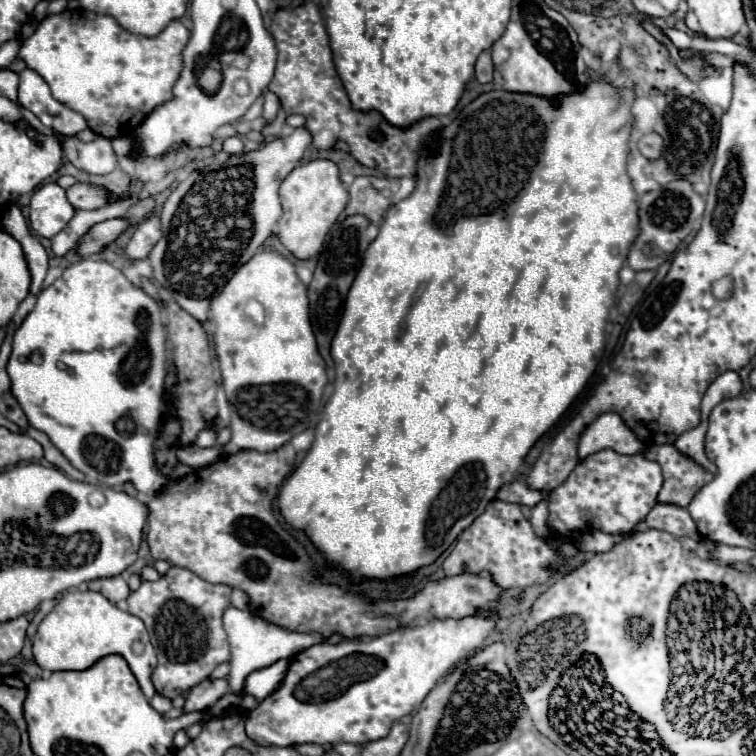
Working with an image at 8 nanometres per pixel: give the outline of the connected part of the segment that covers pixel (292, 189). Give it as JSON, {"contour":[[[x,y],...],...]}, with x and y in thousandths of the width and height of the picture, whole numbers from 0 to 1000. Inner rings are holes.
{"contour":[[[413,210],[389,221],[373,239],[370,266],[376,284],[365,298],[365,311],[370,313],[373,324],[394,343],[410,343],[427,331],[437,300],[444,295],[447,284],[460,269],[460,253],[452,247],[444,216],[437,210]]]}

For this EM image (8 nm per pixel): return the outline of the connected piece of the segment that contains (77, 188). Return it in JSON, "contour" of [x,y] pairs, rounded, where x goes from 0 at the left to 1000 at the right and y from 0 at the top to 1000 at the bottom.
{"contour":[[[98,242],[90,253],[90,266],[101,276],[132,276],[143,269],[146,253],[138,245],[124,245],[124,242]]]}

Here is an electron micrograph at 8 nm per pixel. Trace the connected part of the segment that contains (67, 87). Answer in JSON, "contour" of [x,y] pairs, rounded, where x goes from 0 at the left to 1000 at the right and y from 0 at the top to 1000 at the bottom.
{"contour":[[[95,12],[77,20],[61,20],[48,41],[29,57],[24,73],[40,91],[58,102],[58,107],[66,112],[69,126],[79,136],[103,147],[116,160],[116,168],[127,179],[151,184],[172,179],[198,147],[230,128],[228,115],[241,94],[241,65],[246,62],[249,52],[251,41],[238,28],[225,28],[220,38],[214,38],[214,44],[209,44],[206,49],[185,49],[161,38],[146,20]]]}

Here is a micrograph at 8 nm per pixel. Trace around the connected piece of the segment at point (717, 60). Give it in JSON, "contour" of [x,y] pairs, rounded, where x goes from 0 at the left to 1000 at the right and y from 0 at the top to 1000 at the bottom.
{"contour":[[[929,70],[934,78],[937,78],[937,83],[939,86],[944,86],[944,89],[968,89],[971,83],[974,83],[974,78],[968,78],[968,75],[958,75],[958,73],[952,73],[952,70]]]}

